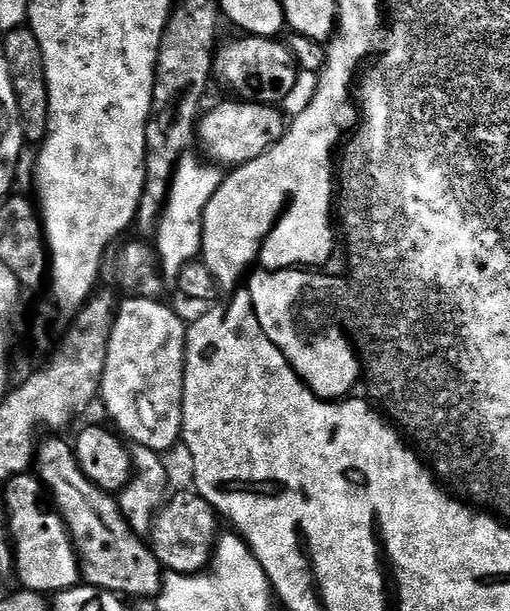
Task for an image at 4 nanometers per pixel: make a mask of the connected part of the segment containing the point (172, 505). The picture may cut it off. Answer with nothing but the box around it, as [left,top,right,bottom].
[149,494,221,574]

